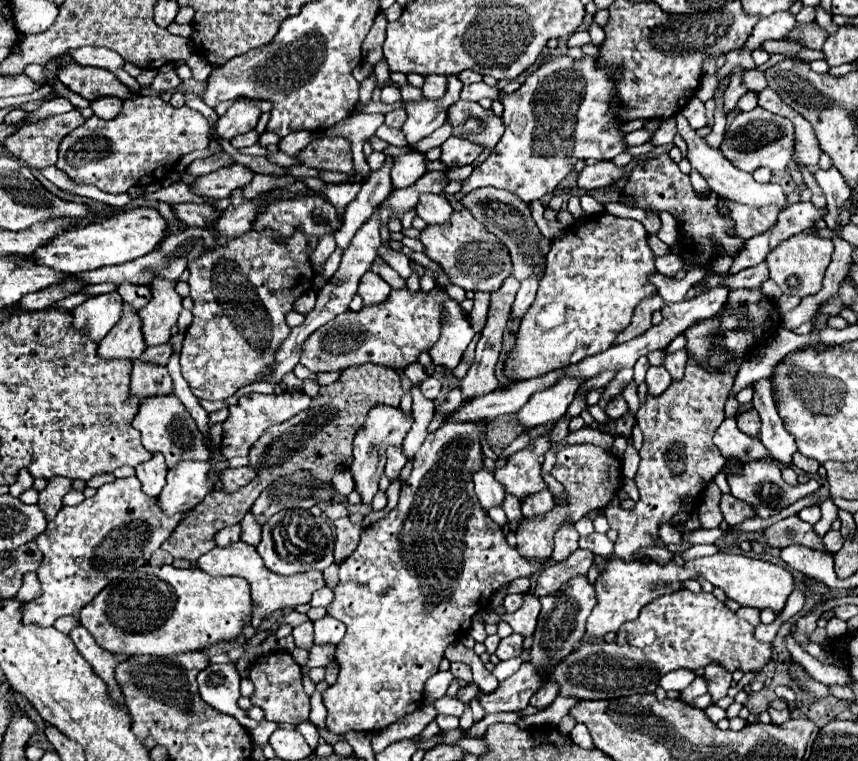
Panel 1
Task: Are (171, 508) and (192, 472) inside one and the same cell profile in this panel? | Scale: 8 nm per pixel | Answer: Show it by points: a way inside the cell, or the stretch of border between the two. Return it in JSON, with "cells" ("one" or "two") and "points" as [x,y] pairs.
{"cells":"one","points":[[183,483]]}

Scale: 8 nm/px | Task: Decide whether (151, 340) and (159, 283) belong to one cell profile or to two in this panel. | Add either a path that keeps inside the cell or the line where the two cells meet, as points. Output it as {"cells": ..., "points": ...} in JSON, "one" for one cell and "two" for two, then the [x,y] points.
{"cells":"one","points":[[164,325],[167,307]]}

